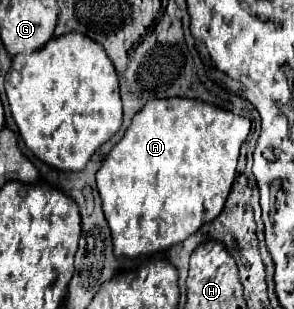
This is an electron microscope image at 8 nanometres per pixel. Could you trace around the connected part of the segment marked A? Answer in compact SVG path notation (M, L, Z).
M156 99L142 107L120 143L106 155L96 173L104 215L112 231L114 255L136 259L164 251L196 233L204 223L218 217L236 175L240 145L248 137L250 121L232 111L196 99Z

